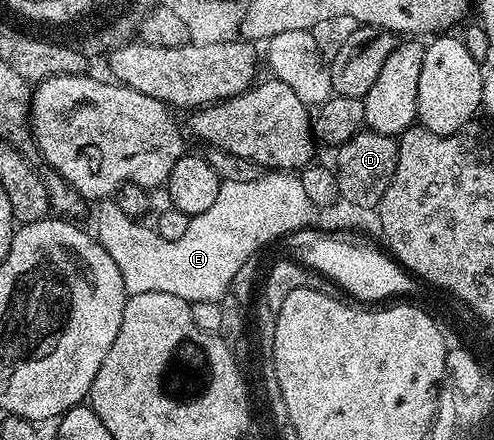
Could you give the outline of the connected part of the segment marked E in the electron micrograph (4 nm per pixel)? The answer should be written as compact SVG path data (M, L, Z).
M267 171L249 183L222 182L209 211L191 218L189 231L172 241L161 239L150 224L138 225L115 199L104 199L94 209L94 236L117 263L128 294L165 291L165 295L177 295L188 303L219 301L230 290L239 268L252 260L262 245L313 224L317 214L291 171Z

